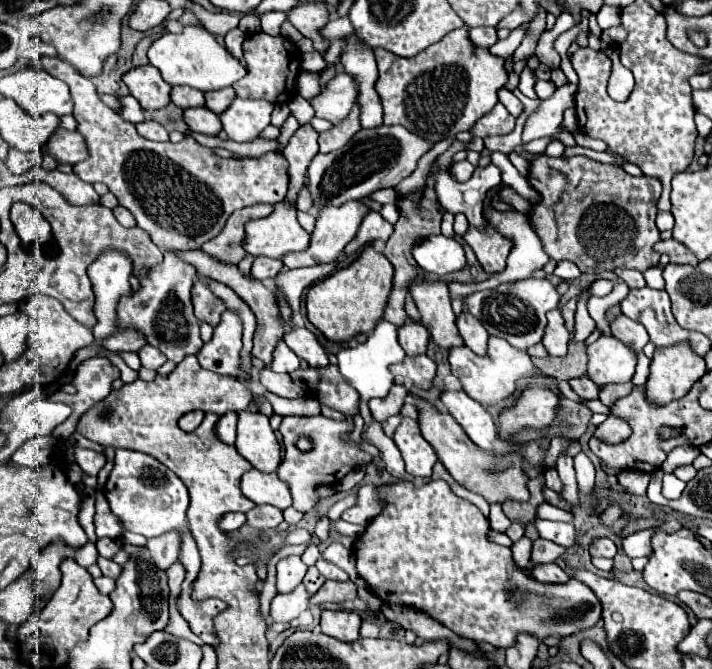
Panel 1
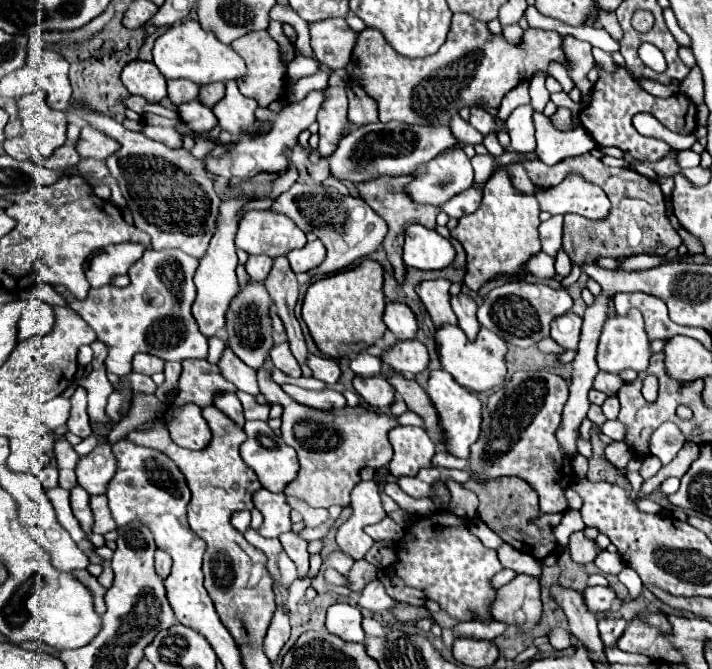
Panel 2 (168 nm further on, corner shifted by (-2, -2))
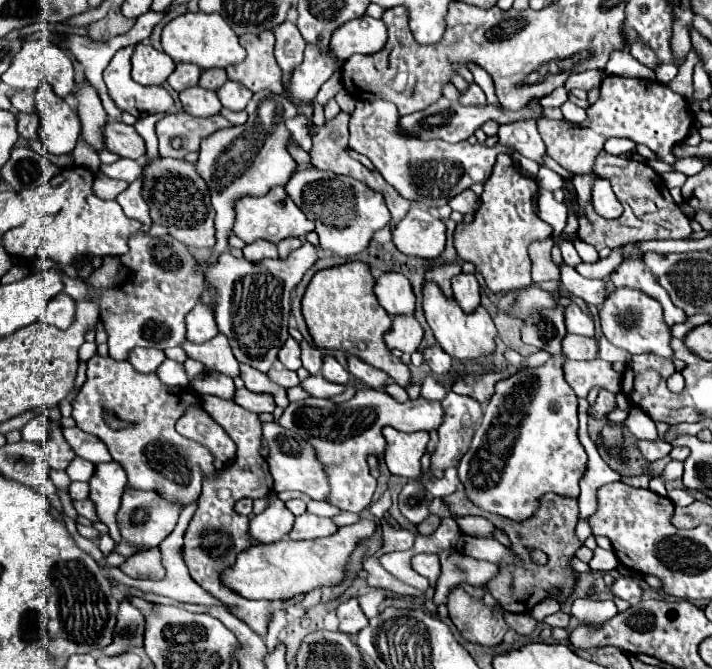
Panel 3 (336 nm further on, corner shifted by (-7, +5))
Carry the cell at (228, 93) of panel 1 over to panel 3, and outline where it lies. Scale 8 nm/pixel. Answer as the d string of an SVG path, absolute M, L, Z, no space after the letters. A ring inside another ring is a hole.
M205 69L205 71L201 73L199 85L205 87L205 89L211 89L211 91L217 91L225 81L227 81L225 69Z

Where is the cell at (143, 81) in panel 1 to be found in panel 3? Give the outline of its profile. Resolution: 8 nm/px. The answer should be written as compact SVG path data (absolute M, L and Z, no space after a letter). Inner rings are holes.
M149 43L135 45L131 57L131 77L141 85L163 85L173 73L175 63L163 51L153 49Z

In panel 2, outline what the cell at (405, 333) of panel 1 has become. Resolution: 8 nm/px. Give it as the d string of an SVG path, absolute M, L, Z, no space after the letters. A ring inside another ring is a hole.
M400 302L388 304L384 310L384 324L396 336L396 340L412 340L418 332L418 322L414 312Z

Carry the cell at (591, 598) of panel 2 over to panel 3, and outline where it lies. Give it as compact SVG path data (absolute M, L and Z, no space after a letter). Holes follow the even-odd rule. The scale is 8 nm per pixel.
M621 577L621 579L617 579L613 583L611 591L613 591L615 597L627 599L627 601L639 601L641 593L643 593L643 589L639 587L639 583L633 577Z

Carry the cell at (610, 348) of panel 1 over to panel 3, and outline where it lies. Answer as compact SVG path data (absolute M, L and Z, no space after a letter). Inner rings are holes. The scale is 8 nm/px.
M617 287L607 295L605 303L599 309L599 321L603 335L617 347L629 351L631 355L655 353L659 357L671 357L671 327L663 319L663 307L653 297L645 295L639 289Z

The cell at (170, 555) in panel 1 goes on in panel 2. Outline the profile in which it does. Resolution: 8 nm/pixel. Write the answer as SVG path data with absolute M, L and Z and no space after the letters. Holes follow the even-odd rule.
M156 548L156 570L160 572L160 576L166 578L168 572L170 572L170 568L172 568L170 554L166 550L162 550L162 548Z

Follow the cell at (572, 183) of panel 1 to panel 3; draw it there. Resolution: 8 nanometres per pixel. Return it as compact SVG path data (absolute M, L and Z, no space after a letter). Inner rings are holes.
M602 150L597 155L593 172L589 175L576 175L571 181L578 194L579 231L577 235L581 241L593 245L597 251L601 251L603 247L617 249L629 241L687 239L693 233L687 215L677 207L677 203L669 195L669 189L665 189L661 175L657 175L647 163L612 155ZM596 177L602 177L611 183L617 199L623 205L621 217L613 221L605 221L601 215L595 213L591 204L591 189Z

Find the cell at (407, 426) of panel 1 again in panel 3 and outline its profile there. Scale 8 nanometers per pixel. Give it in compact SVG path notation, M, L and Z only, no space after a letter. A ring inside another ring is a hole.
M383 427L385 437L385 463L393 475L415 479L421 473L419 459L423 457L429 435L427 433L403 433L393 427Z

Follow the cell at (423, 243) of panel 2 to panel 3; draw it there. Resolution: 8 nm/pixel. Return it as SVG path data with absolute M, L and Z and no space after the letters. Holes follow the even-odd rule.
M411 205L407 215L393 227L393 243L405 255L435 259L445 247L445 225L427 209Z

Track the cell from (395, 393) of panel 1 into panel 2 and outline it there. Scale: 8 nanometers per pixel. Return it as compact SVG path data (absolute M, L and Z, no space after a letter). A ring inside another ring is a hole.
M356 376L352 380L352 384L354 384L354 390L374 410L386 410L386 408L390 408L392 402L394 402L394 398L396 398L396 390L392 388L392 384L384 376L372 376L368 380Z

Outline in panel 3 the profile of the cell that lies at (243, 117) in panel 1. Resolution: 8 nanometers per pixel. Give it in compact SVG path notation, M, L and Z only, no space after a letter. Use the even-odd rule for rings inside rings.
M227 81L219 91L217 91L217 97L221 101L223 107L227 109L233 109L233 111L241 111L247 107L249 99L251 99L251 91L245 89L241 83L237 81Z

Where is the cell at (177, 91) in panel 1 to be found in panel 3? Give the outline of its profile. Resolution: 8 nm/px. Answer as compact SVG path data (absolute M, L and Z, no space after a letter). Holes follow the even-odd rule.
M177 63L175 71L169 75L167 83L179 93L183 89L189 89L189 87L195 87L199 83L199 77L201 77L201 69L193 63Z

